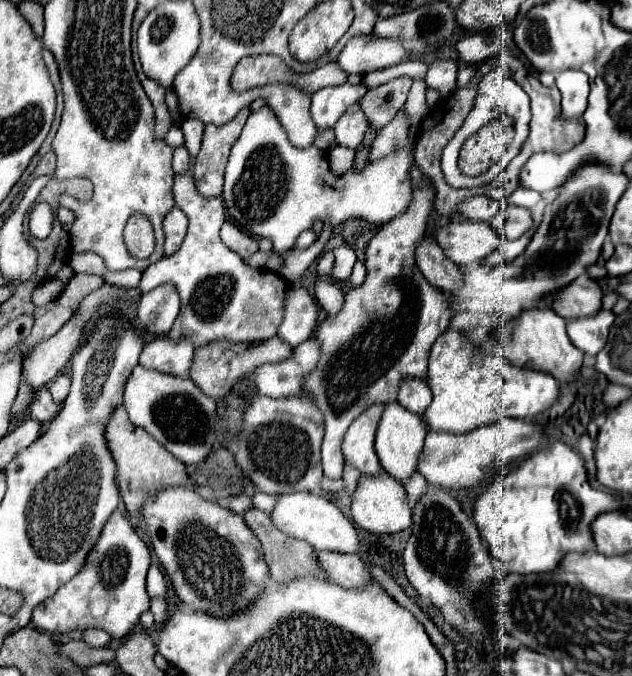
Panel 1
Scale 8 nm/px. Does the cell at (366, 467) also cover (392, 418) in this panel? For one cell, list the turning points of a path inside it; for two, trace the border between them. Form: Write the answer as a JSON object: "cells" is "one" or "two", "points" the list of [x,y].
{"cells":"two","points":[[383,471],[380,459],[375,451],[375,435],[382,419],[385,405]]}

